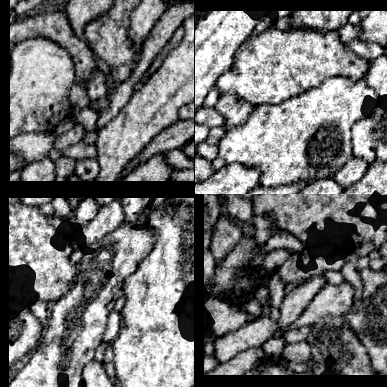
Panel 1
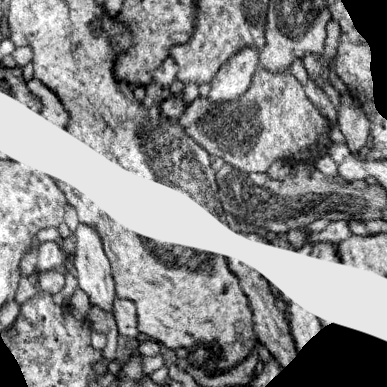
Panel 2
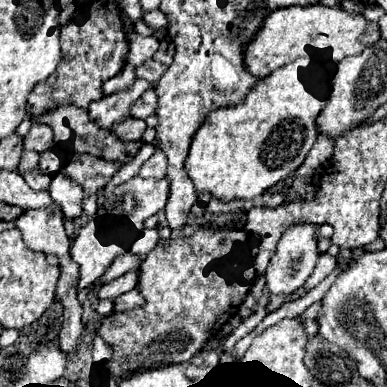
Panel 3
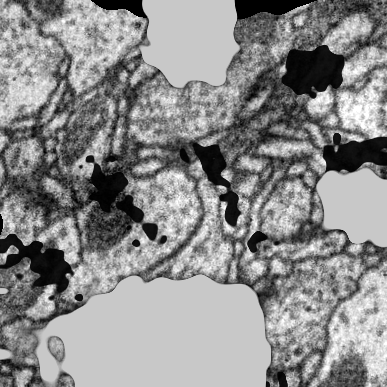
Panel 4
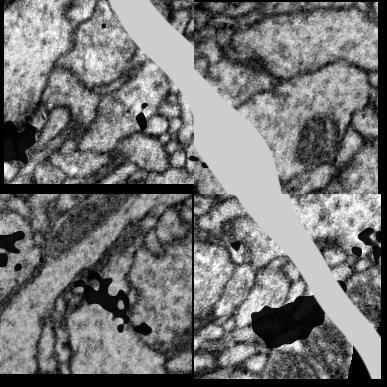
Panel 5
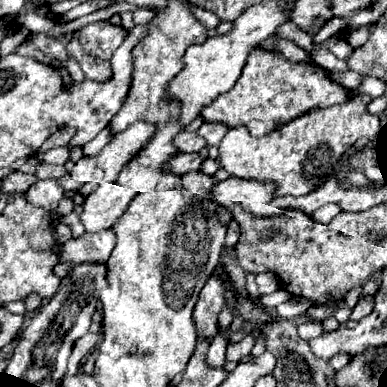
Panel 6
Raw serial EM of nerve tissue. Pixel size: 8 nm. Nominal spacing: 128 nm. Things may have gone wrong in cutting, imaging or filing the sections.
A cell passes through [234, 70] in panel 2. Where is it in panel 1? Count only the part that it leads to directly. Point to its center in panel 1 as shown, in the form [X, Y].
[231, 182]

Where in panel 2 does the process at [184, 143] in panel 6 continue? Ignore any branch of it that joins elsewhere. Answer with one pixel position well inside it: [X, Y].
[153, 96]

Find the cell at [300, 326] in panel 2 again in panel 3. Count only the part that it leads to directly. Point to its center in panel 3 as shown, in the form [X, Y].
[296, 254]

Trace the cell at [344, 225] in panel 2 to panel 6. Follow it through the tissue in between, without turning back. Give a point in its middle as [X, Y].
[263, 386]

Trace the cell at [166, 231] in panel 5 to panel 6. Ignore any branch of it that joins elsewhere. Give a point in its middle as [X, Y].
[211, 300]

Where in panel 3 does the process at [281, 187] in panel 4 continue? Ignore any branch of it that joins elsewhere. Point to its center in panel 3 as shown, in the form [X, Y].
[93, 174]

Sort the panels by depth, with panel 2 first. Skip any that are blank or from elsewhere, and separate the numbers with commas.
2, 6, 1, 5, 3, 4

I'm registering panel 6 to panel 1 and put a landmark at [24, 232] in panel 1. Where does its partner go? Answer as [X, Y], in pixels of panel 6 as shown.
[22, 229]

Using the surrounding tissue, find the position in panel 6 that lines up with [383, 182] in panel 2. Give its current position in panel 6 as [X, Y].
[333, 366]

